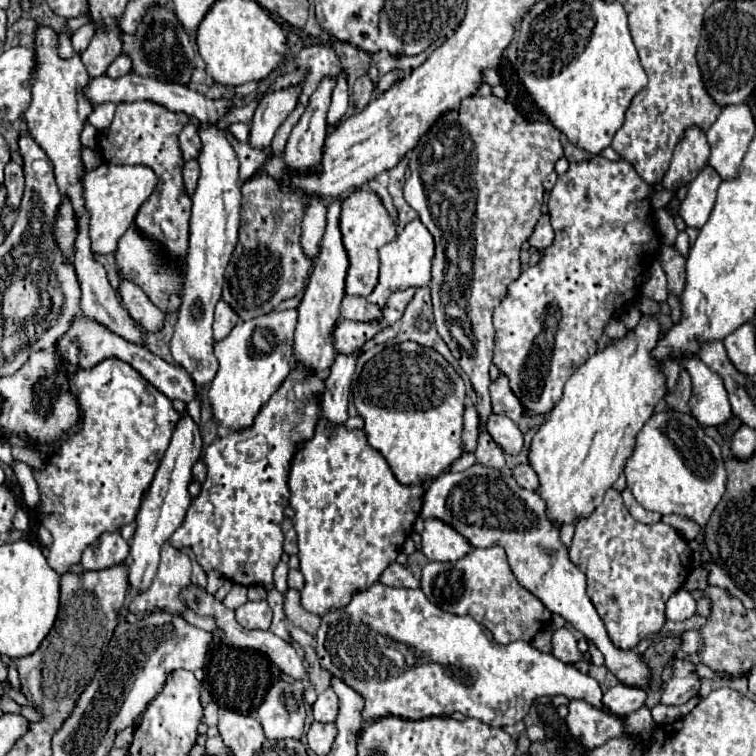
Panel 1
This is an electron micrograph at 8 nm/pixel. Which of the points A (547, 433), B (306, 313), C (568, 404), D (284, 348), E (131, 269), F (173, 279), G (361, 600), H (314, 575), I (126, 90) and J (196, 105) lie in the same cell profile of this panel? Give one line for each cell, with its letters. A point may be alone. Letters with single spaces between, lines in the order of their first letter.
A C
B
D
E F
G
H
I J

